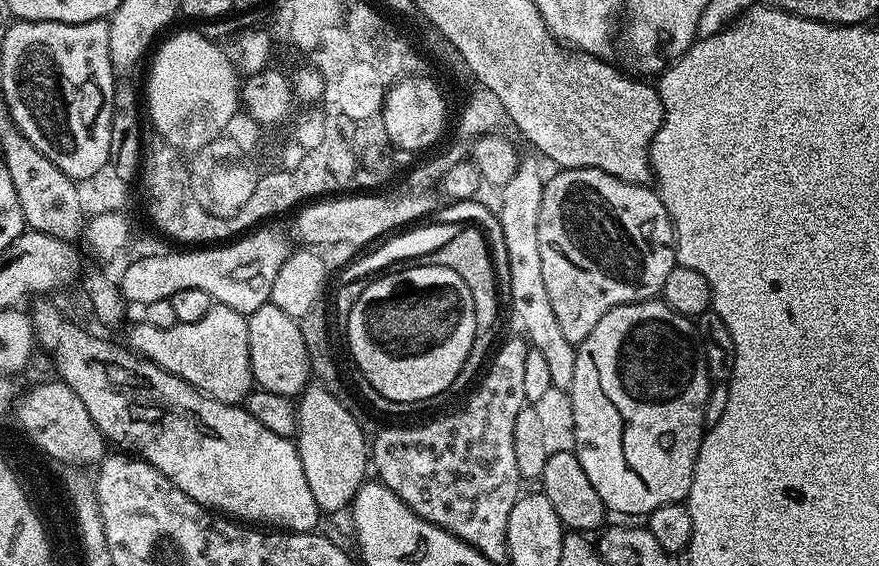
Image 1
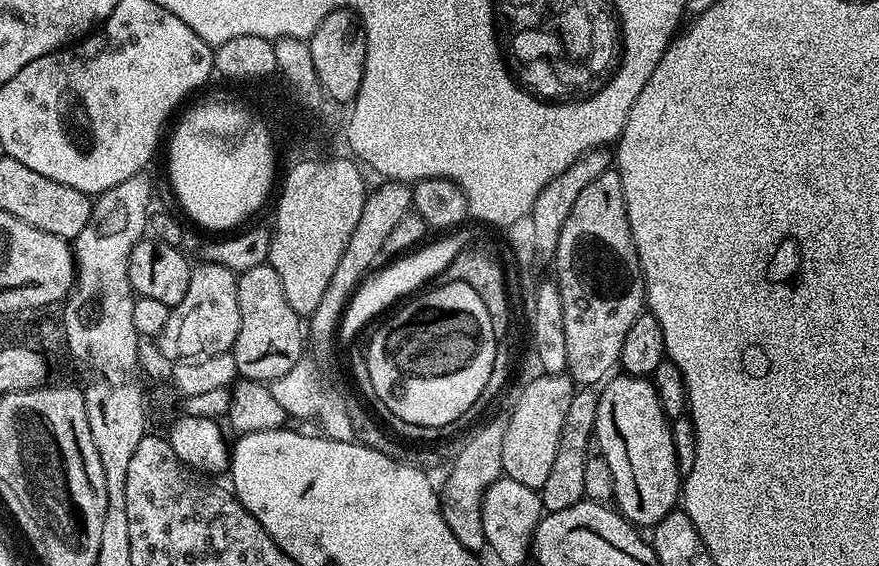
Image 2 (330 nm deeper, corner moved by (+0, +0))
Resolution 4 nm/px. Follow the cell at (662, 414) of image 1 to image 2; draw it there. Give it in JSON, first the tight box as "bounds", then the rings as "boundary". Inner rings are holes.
{"bounds":[594,375,682,526],"boundary":[[[613,375],[599,389],[594,444],[600,447],[597,448],[599,455],[606,458],[606,466],[610,466],[610,478],[614,482],[614,504],[620,515],[635,526],[651,526],[673,512],[682,496],[682,477],[674,454],[672,425],[669,416],[662,410],[662,402],[658,402],[656,387],[652,385],[651,379],[619,375]]]}

